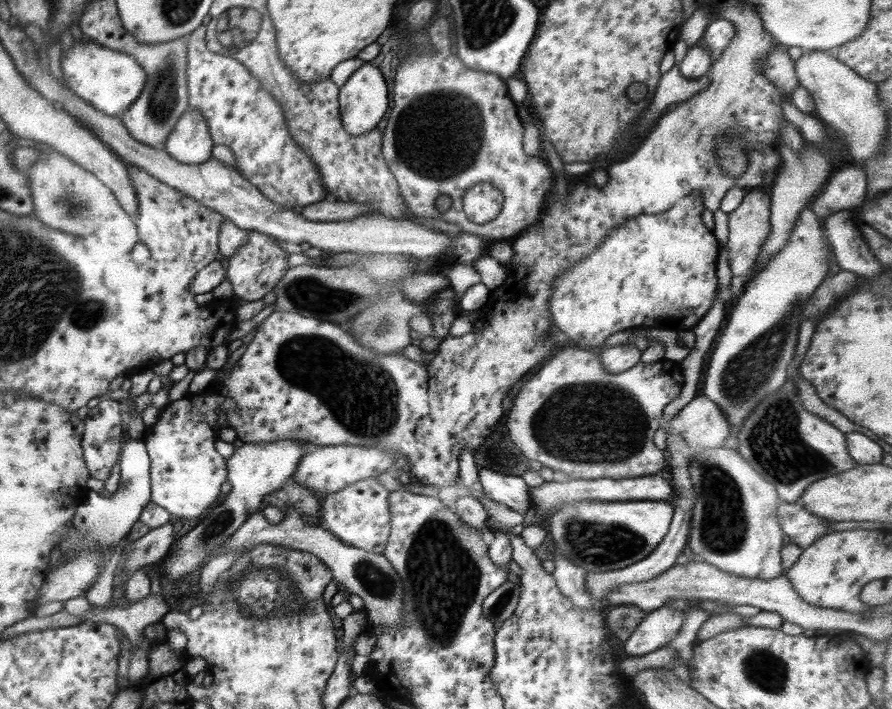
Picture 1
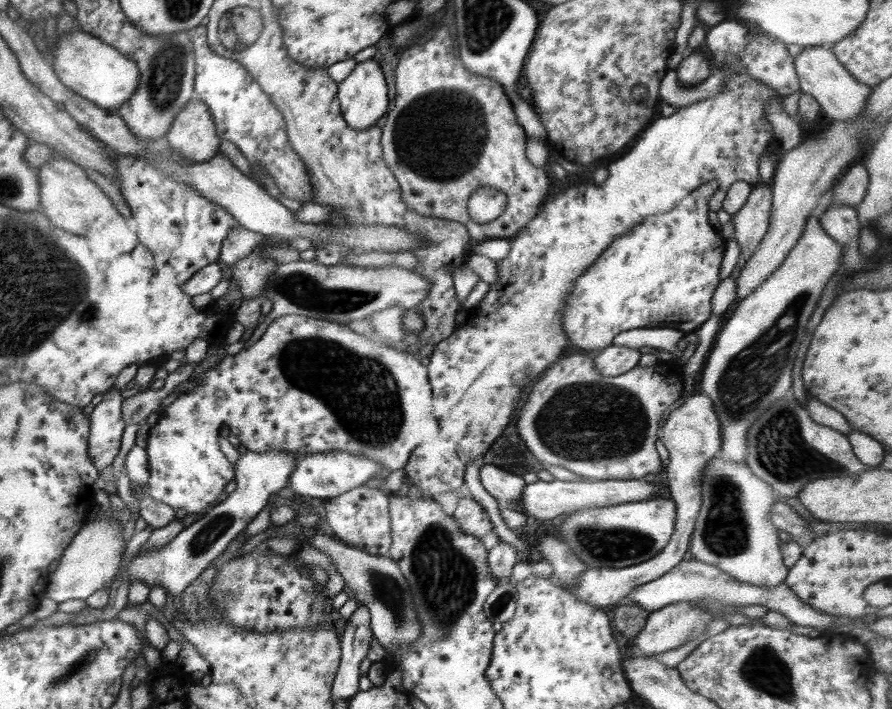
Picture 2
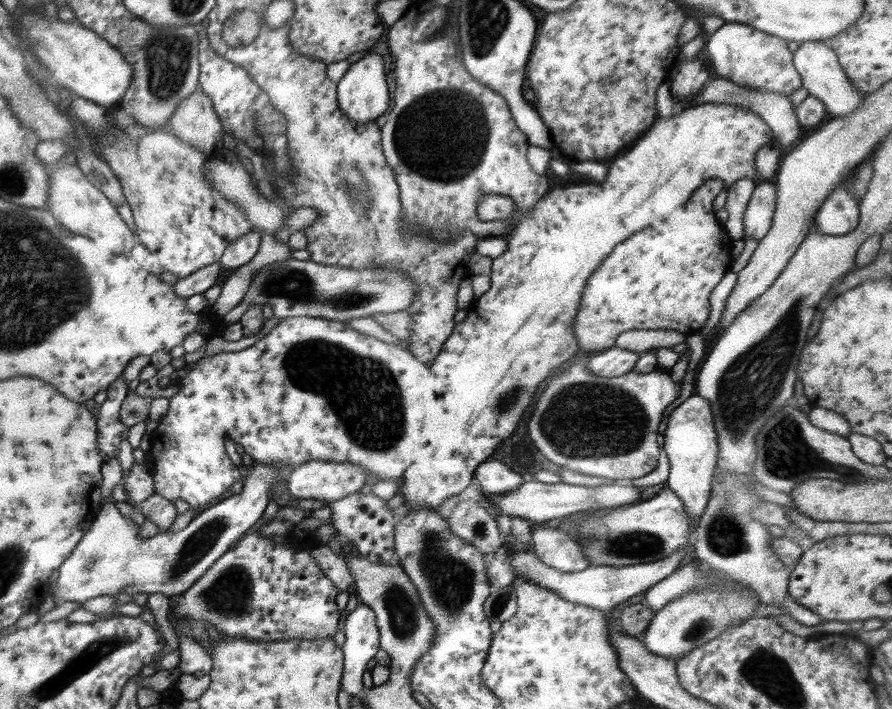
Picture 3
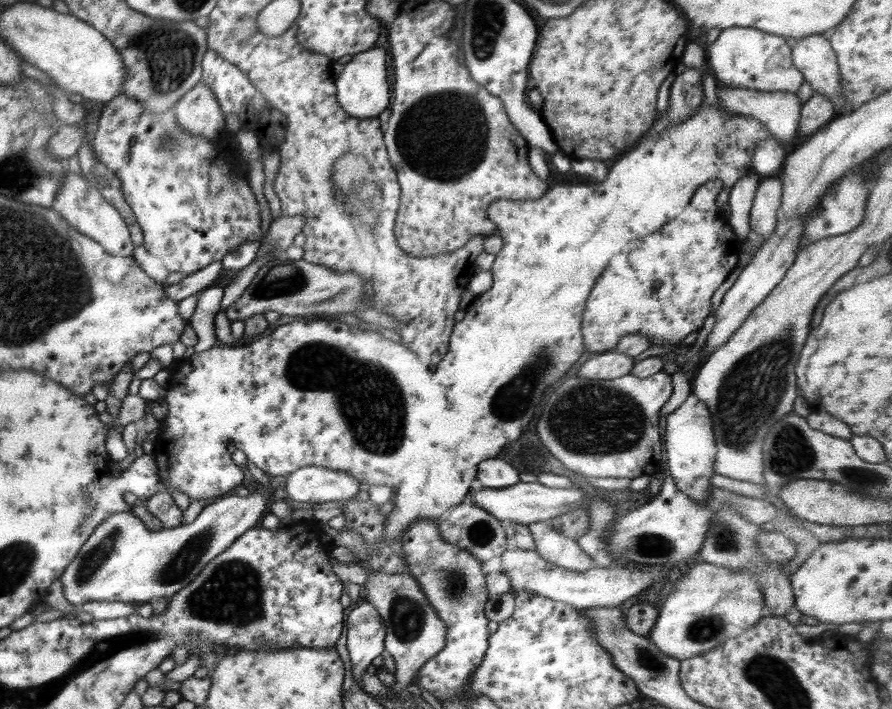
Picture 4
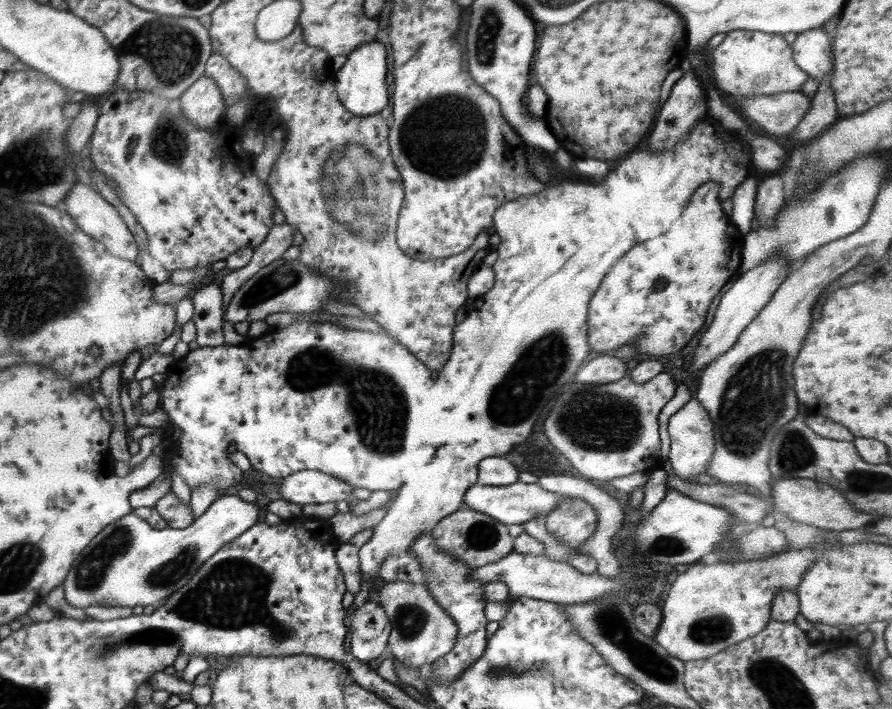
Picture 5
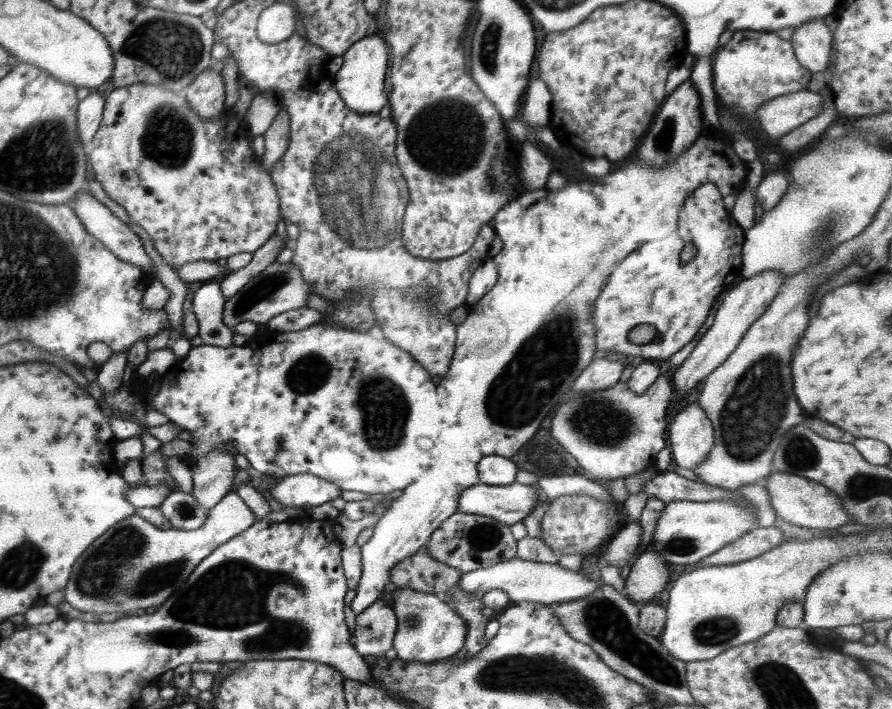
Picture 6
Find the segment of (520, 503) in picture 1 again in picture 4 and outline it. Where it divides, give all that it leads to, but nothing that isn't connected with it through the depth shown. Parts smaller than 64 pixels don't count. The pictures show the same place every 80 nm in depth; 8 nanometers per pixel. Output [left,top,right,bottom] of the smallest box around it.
[477,458,520,488]

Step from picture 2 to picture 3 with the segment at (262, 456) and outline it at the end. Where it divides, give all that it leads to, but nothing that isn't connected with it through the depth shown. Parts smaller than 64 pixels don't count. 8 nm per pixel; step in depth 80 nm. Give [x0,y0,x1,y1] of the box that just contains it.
[50,458,283,602]

